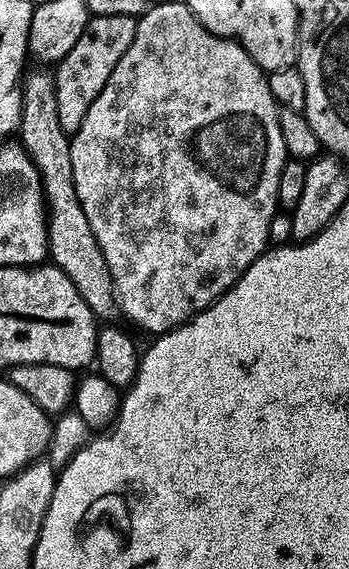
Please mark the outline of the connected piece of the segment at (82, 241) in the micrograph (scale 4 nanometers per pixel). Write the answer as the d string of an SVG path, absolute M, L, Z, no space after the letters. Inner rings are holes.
M33 73L28 77L29 74L24 78L21 89L19 140L41 172L41 185L45 190L47 202L48 256L52 264L62 269L67 279L71 279L71 283L75 283L75 291L79 291L87 307L91 307L94 317L105 323L112 322L109 320L119 313L117 295L113 291L113 276L109 274L103 251L91 231L91 223L87 223L87 215L83 215L83 207L77 198L71 171L71 137L59 123L53 77L45 73Z

